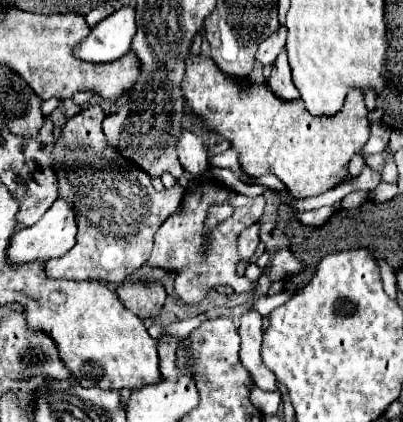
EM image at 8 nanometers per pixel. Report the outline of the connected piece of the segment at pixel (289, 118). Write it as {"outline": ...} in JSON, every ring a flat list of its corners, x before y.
{"outline":[[187,58,183,76,187,104,205,122,205,126,225,140,231,140,243,170,249,176,275,174,293,198,319,196,343,182,347,164,369,140,369,118,361,90,347,94,345,106,333,118,311,116,301,100,281,102,267,84,255,86,227,78,211,58]]}

